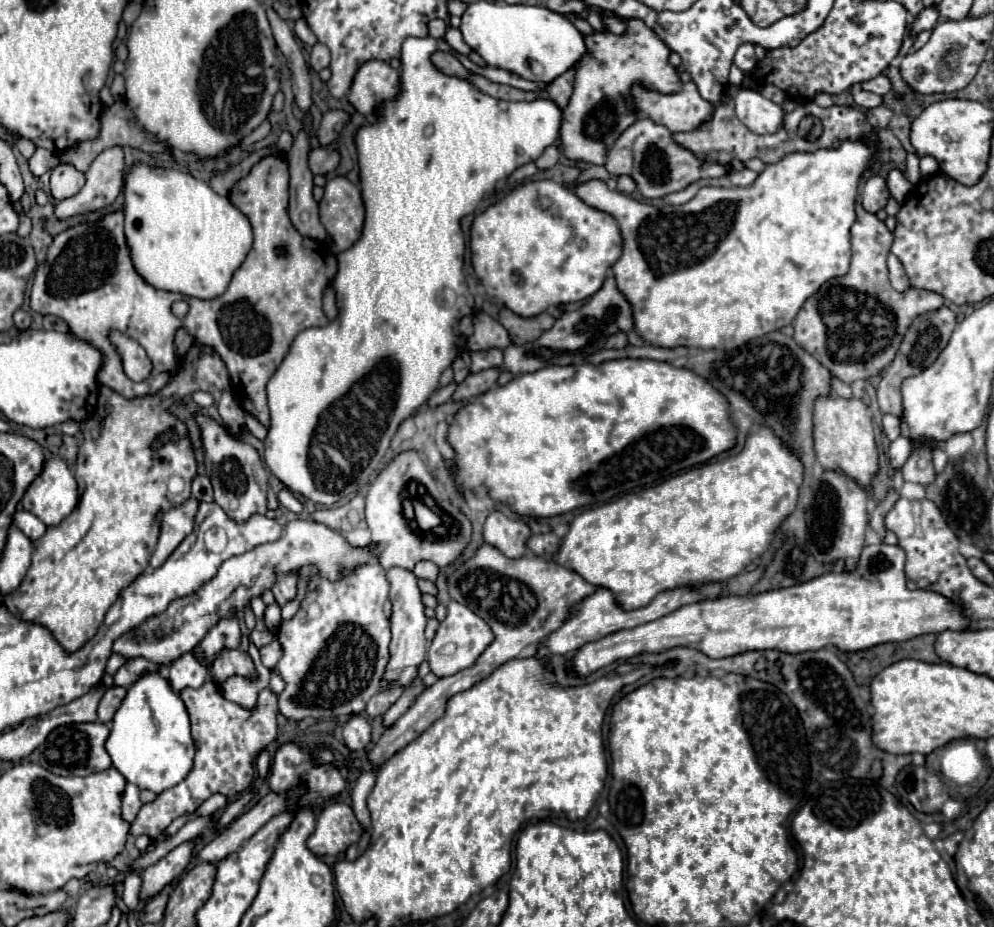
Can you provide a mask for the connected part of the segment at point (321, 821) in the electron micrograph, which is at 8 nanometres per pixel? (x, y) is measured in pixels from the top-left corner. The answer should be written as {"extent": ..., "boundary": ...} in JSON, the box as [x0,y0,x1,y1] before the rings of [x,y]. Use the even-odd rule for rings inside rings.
{"extent":[308,802,364,856],"boundary":[[[342,802],[326,804],[316,820],[316,830],[308,838],[308,848],[316,856],[342,854],[348,846],[356,844],[364,828],[356,820],[351,806]],[[354,830],[354,834],[350,834]]]}

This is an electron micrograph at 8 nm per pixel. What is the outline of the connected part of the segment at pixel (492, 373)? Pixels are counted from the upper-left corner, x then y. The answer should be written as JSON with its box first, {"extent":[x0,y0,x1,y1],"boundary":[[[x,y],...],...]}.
{"extent":[454,368,500,400],"boundary":[[[490,368],[490,370],[482,370],[476,374],[468,374],[464,382],[458,384],[456,392],[454,392],[454,400],[470,400],[486,390],[492,390],[496,386],[496,380],[500,376],[498,368]]]}

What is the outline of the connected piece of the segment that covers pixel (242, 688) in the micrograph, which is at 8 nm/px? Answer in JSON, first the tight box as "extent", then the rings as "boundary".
{"extent":[222,644,270,708],"boundary":[[[250,644],[248,654],[252,656],[254,666],[256,666],[260,676],[256,680],[248,680],[248,678],[242,678],[242,676],[232,676],[222,684],[224,698],[230,700],[230,702],[236,702],[240,706],[246,706],[246,708],[254,706],[258,694],[268,686],[268,680],[270,680],[270,670],[260,662],[260,652],[254,648],[254,644]]]}

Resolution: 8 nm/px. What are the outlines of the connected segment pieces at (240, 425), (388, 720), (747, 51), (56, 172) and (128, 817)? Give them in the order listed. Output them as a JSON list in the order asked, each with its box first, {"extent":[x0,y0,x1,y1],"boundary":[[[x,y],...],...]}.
[{"extent":[218,390,244,434],"boundary":[[[228,390],[222,392],[222,396],[218,400],[218,410],[220,410],[222,422],[230,434],[244,430],[244,410],[240,408],[240,404],[232,392],[228,392]]]},{"extent":[384,684,426,728],"boundary":[[[416,684],[416,686],[412,686],[410,690],[406,690],[406,692],[398,698],[398,702],[384,714],[384,726],[386,726],[386,728],[392,726],[392,724],[410,708],[410,704],[412,704],[424,690],[426,690],[426,684]]]},{"extent":[734,44,754,72],"boundary":[[[742,44],[734,56],[734,64],[742,70],[742,72],[752,72],[754,70],[754,46],[752,44]]]},{"extent":[50,164,86,200],"boundary":[[[58,164],[52,170],[52,178],[50,178],[50,190],[52,196],[58,200],[70,198],[74,194],[78,194],[78,190],[84,186],[86,182],[86,174],[76,170],[72,164]]]},{"extent":[122,784,142,822],"boundary":[[[126,784],[124,798],[122,798],[122,818],[126,822],[132,822],[140,810],[140,806],[142,806],[138,796],[140,796],[140,788],[134,784]]]}]

